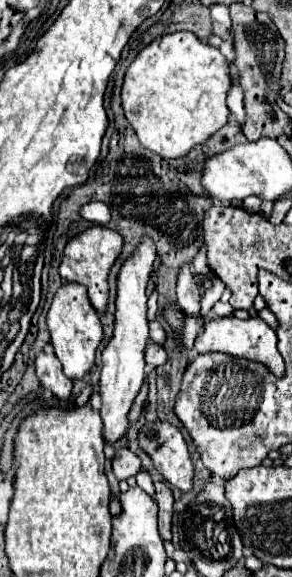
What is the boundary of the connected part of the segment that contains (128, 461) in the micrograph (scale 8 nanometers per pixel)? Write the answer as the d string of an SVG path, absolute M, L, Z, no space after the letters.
M123 447L123 449L119 449L119 451L115 453L113 473L115 473L115 477L117 477L119 481L137 475L139 469L141 469L141 461L139 461L139 457L137 457L133 451L129 451L127 447Z

